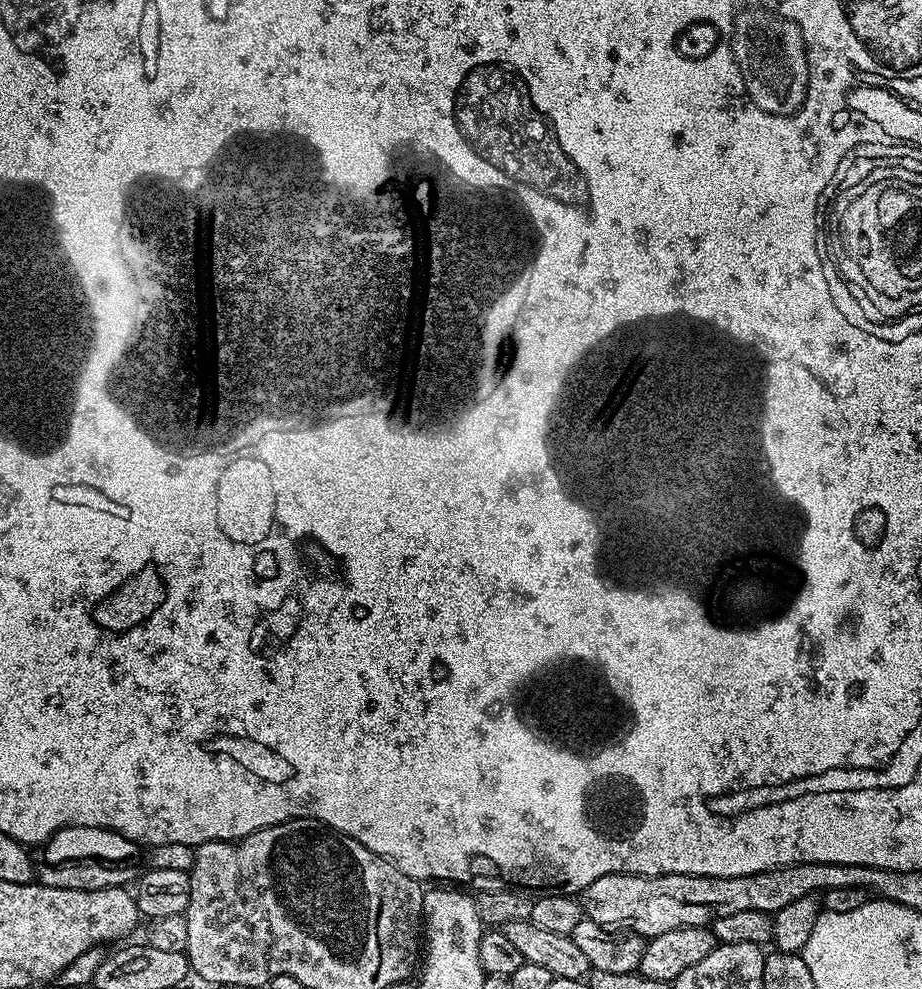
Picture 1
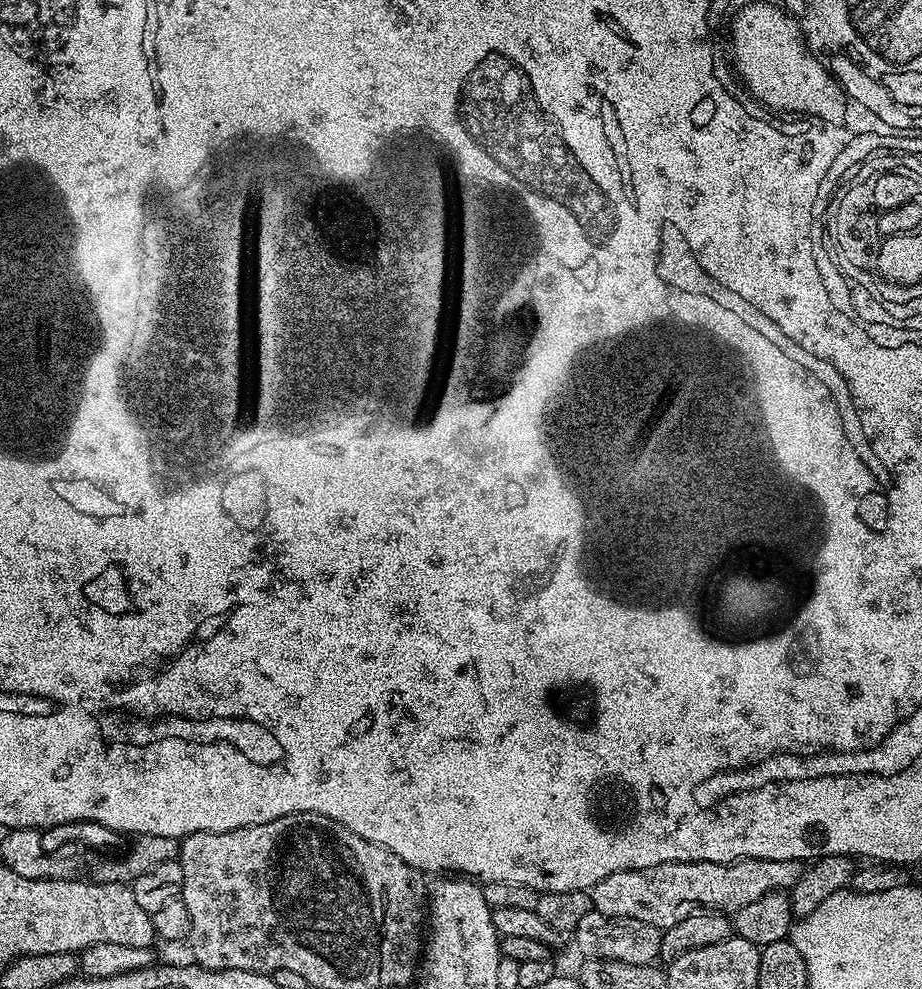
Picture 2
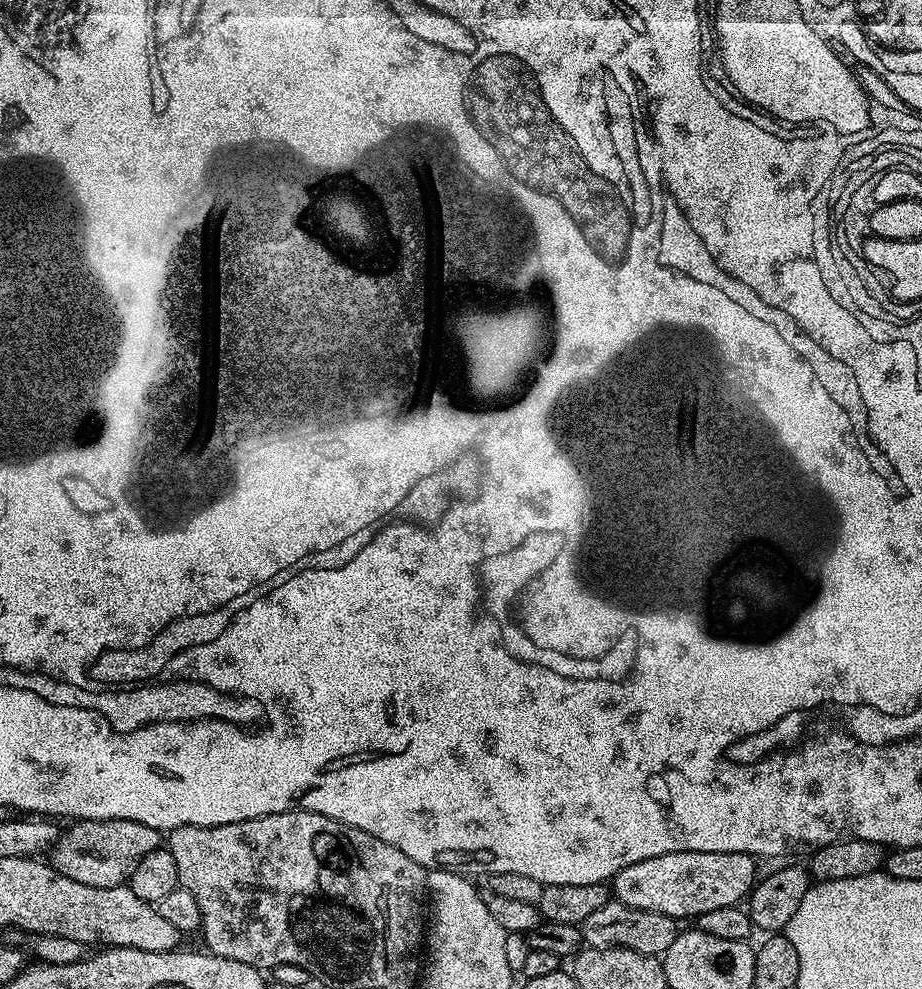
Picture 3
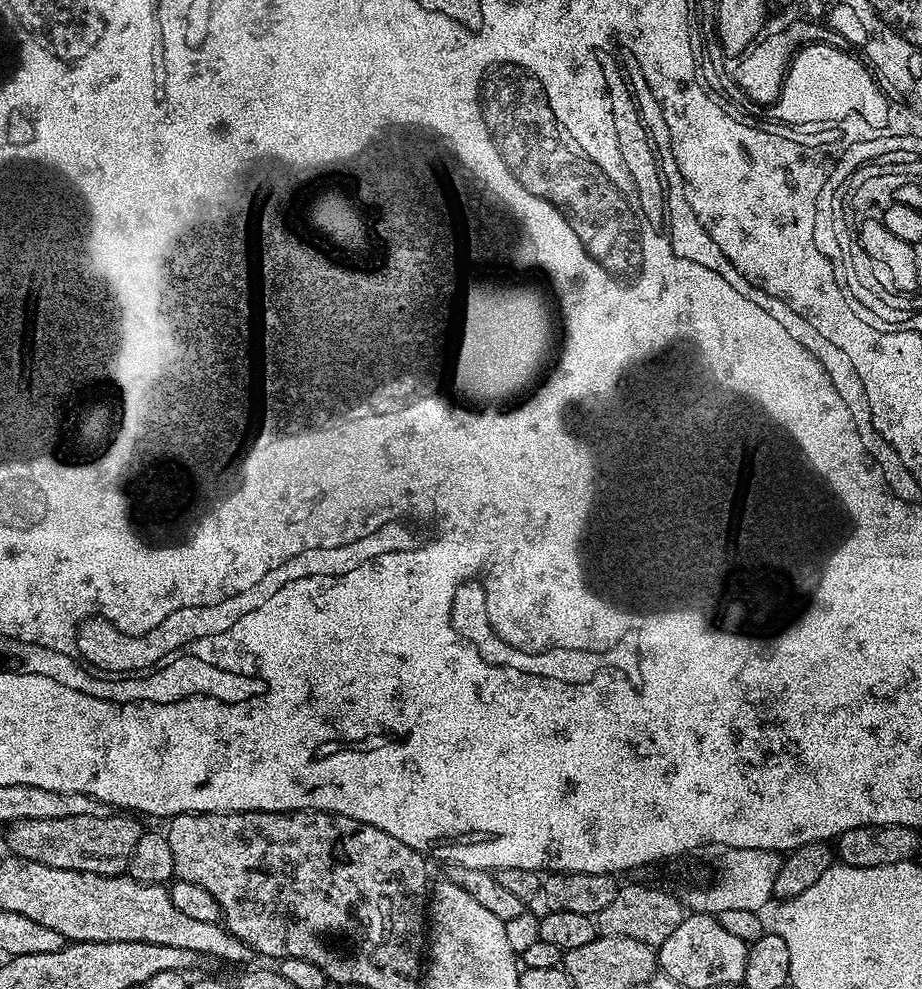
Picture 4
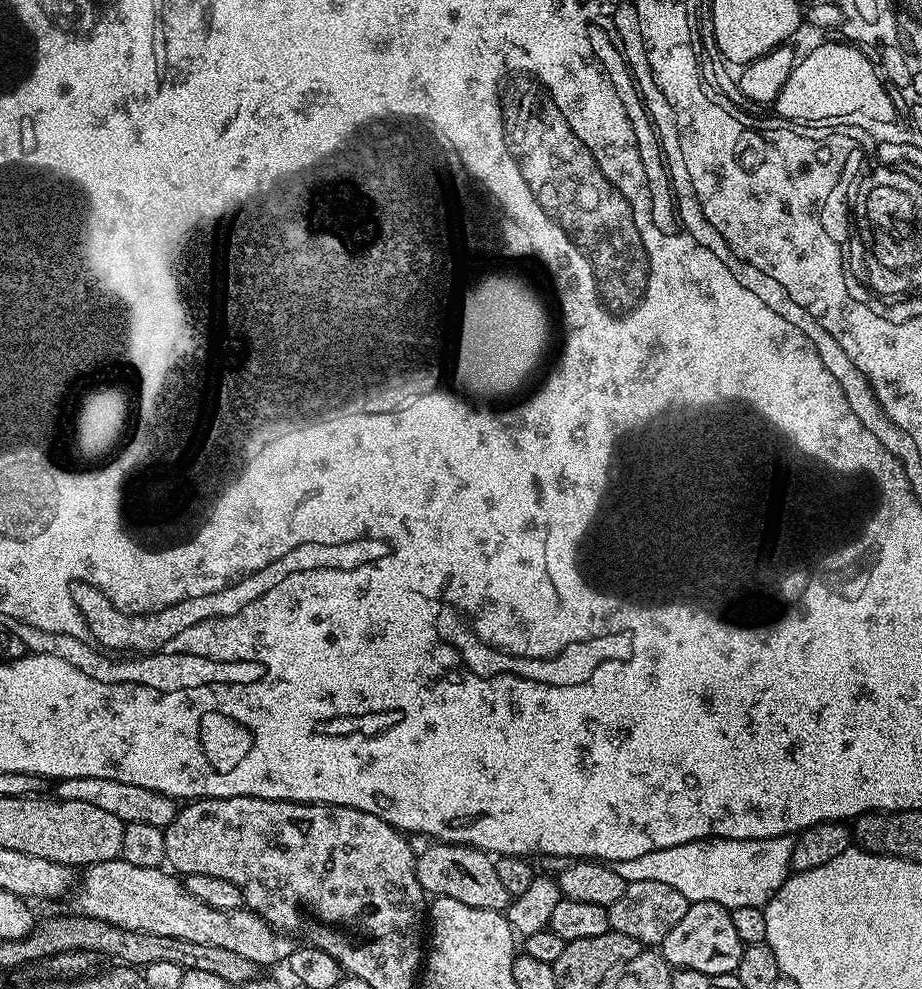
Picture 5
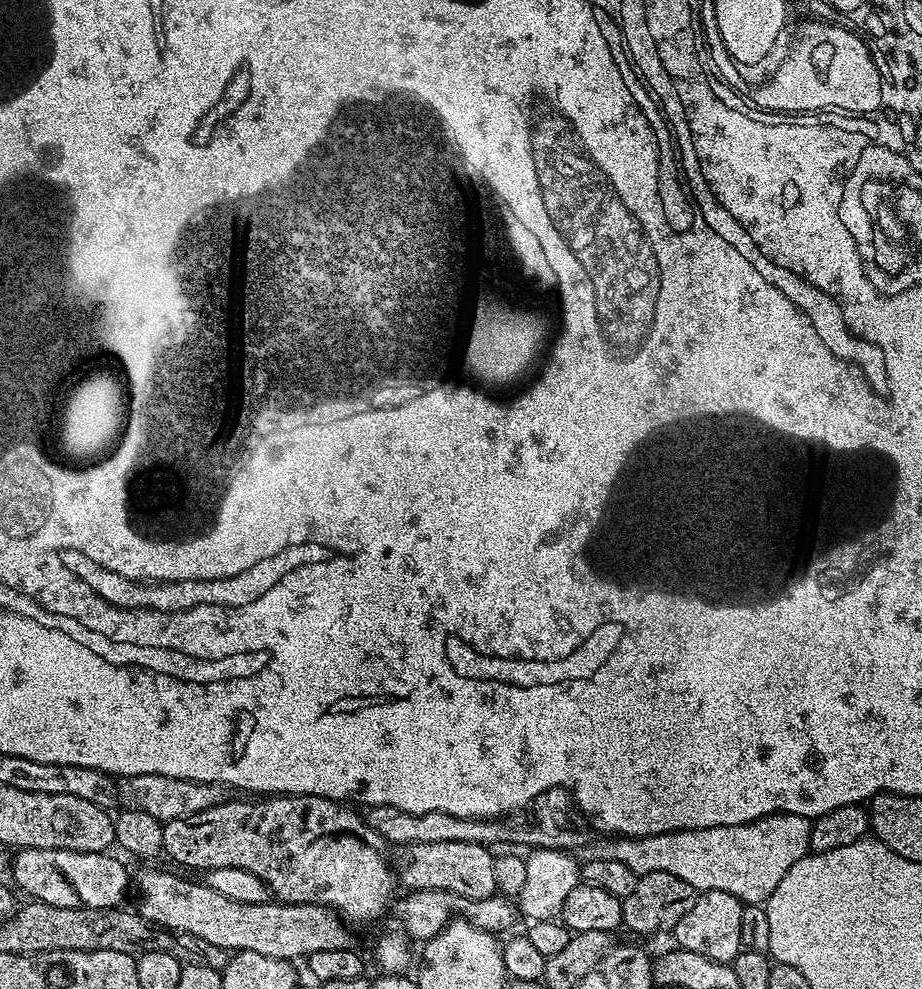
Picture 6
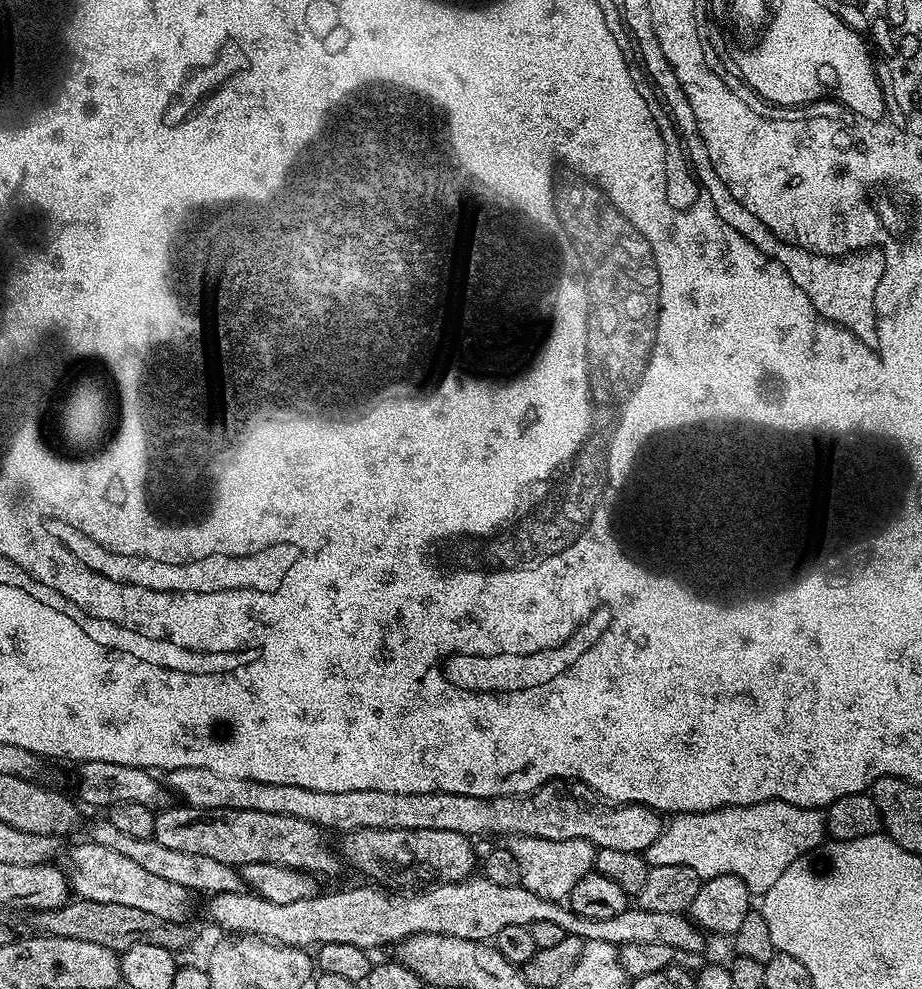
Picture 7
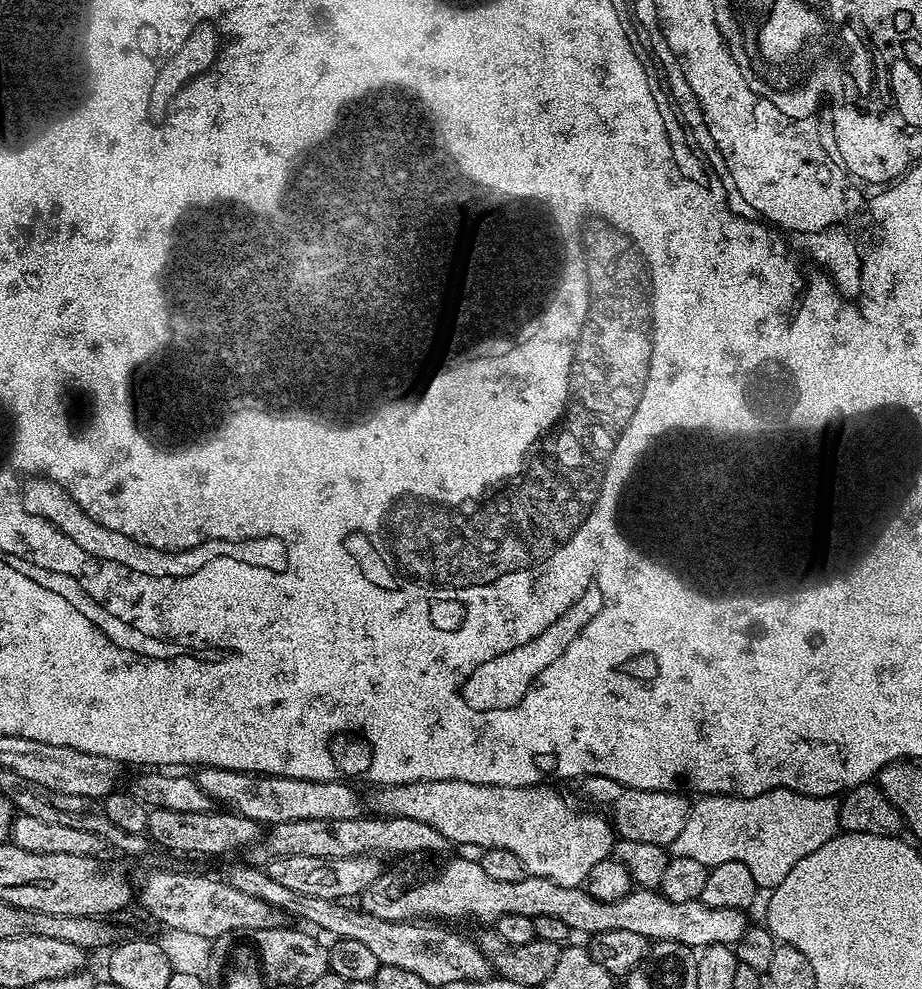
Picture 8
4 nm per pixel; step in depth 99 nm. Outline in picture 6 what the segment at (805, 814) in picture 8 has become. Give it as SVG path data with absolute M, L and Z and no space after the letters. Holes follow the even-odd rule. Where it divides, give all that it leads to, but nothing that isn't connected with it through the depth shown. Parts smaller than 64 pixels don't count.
M775 812L749 824L710 826L700 830L678 830L654 836L633 838L585 839L574 855L580 864L586 862L622 862L630 866L637 877L661 872L682 878L697 893L726 890L744 905L763 905L782 882L786 870L807 856L810 851L812 820L802 814Z

